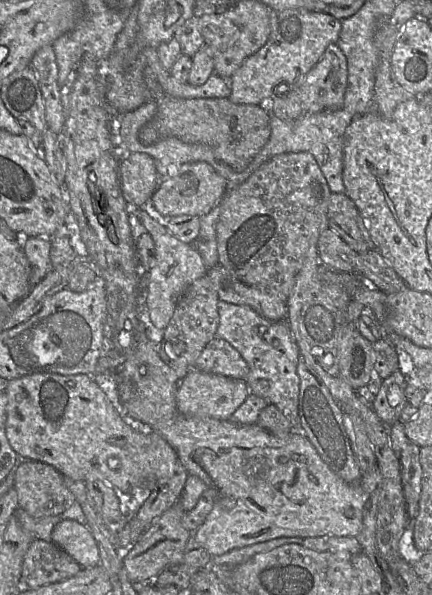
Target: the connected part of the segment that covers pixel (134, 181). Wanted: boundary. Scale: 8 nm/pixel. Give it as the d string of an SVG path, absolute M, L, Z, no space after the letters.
M144 153L121 155L119 181L122 195L132 208L147 207L160 177L153 158Z

